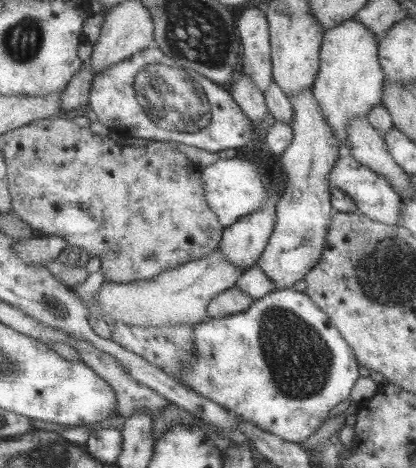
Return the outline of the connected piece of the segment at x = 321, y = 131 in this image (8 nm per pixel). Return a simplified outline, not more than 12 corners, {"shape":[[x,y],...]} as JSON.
{"shape":[[312,88],[291,98],[288,182],[256,264],[275,290],[320,260],[343,155]]}

